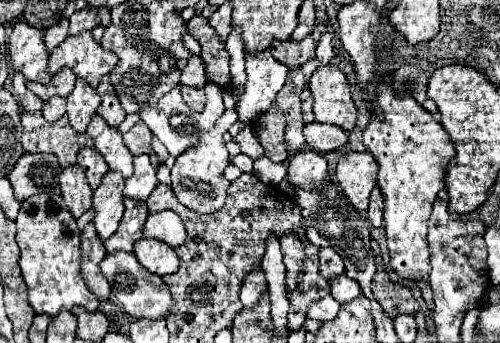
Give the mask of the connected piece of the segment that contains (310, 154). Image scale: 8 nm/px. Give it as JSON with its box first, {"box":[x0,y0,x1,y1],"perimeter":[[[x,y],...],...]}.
{"box":[287,148,327,188],"perimeter":[[[309,148],[295,152],[287,162],[287,178],[299,188],[319,188],[327,174],[327,160]]]}

